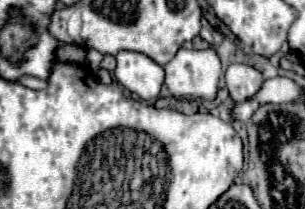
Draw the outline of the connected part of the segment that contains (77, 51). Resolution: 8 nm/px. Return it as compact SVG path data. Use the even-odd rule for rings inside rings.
M60 47L56 51L56 59L58 61L64 61L64 63L84 63L86 59L86 49L84 47Z

